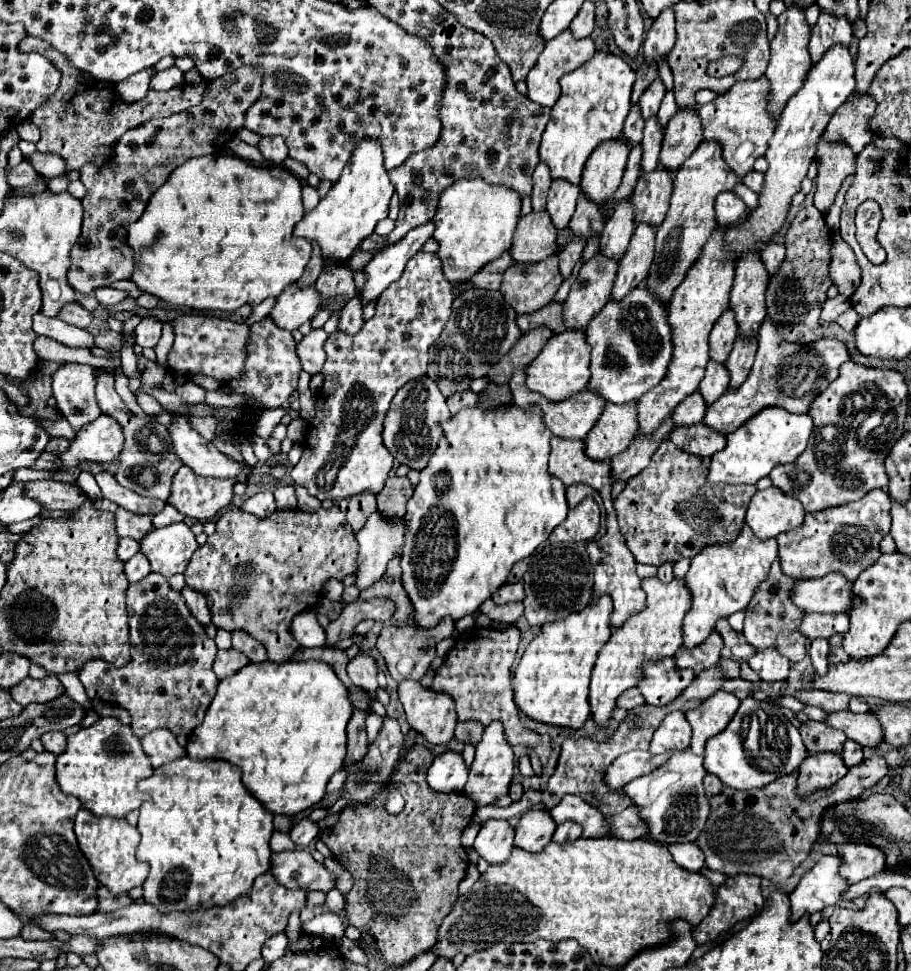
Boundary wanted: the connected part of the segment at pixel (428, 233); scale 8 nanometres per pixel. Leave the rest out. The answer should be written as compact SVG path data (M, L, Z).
M430 219L410 229L398 243L374 255L372 261L364 267L368 269L368 283L364 285L364 291L360 293L362 303L376 299L392 281L400 279L406 261L422 249L422 245L432 237L432 233L434 233L434 221Z

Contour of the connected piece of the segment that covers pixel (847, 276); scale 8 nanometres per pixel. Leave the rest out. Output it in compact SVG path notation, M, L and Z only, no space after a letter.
M838 233L832 243L830 275L832 275L832 281L838 287L838 291L848 299L850 299L852 291L856 291L856 287L860 285L860 267L856 263L856 257L854 257L852 249L840 239Z

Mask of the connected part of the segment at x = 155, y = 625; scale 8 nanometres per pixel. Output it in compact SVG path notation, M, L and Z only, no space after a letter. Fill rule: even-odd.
M150 573L138 583L130 583L126 603L130 613L132 659L124 667L114 667L104 659L90 659L78 671L78 677L90 699L112 701L130 713L130 727L136 737L142 739L154 729L192 735L204 721L204 713L218 687L218 677L212 671L216 643L190 613L180 591L174 591L160 573Z

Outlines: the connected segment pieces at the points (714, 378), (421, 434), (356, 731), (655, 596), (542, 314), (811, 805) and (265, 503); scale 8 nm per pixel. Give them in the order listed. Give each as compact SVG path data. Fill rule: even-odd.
M710 361L706 365L704 379L700 381L700 393L704 395L706 403L712 403L712 399L716 399L716 395L722 395L728 389L728 383L730 383L730 375L728 375L726 365Z
M428 375L414 379L412 383L406 383L400 387L400 391L394 395L388 415L384 419L384 445L392 451L394 459L398 463L404 463L412 469L424 469L428 465L428 459L436 451L436 443L442 435L440 421L448 419L450 411L446 405L446 397L440 393L434 379Z
M354 709L352 719L348 723L348 755L346 755L348 763L360 761L366 755L366 747L368 747L366 717L368 717L368 711Z
M648 577L642 579L642 589L646 593L646 609L628 617L624 625L610 627L610 639L598 653L598 661L592 671L588 701L592 715L600 725L608 723L612 709L616 707L616 697L638 683L642 661L670 657L682 647L684 641L682 625L688 609L692 607L692 591L686 581L682 577L674 577L670 583L664 583L658 577Z
M552 301L544 305L540 311L534 311L532 315L520 315L518 317L518 327L524 331L538 327L538 325L548 325L554 333L560 333L566 329L564 325L564 301Z
M872 755L870 759L850 767L848 773L826 791L814 791L804 799L796 795L798 771L792 775L782 775L780 779L752 791L736 791L726 787L716 775L706 773L704 789L710 803L710 815L706 827L694 843L702 849L706 867L712 871L720 871L724 875L758 875L770 879L772 883L782 883L808 857L816 841L816 823L820 821L820 811L832 803L860 797L862 791L876 785L886 773L888 765L884 757Z
M260 491L252 497L248 497L244 503L242 503L244 511L252 513L252 515L258 515L258 517L268 517L276 511L276 501L274 501L274 495L270 491Z

